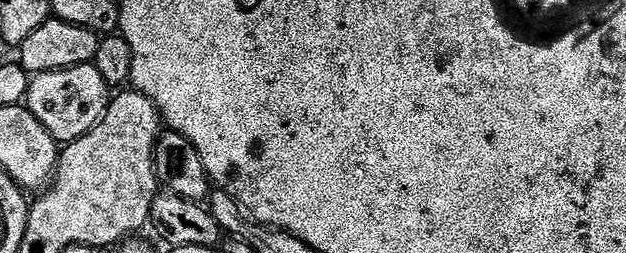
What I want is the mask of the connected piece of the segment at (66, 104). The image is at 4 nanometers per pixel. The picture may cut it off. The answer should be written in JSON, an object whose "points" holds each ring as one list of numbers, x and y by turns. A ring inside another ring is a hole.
{"points":[[82,63,69,69,30,76,25,106,41,125,45,125,56,143,66,145,77,141,77,137,89,133,89,129,97,125,112,98,112,88,107,86,105,77,97,73,94,63]]}

